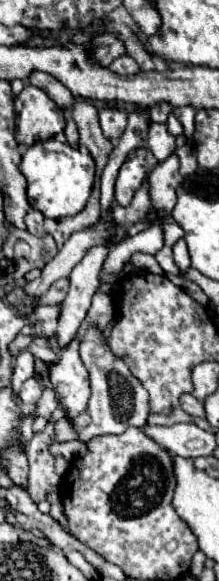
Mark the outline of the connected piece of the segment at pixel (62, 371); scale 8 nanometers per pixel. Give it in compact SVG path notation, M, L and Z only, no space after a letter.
M52 334L48 338L48 346L58 354L58 362L46 364L50 382L60 400L60 406L66 406L68 410L68 420L74 420L74 416L86 410L90 394L88 370L84 370L78 354L80 340L74 338L68 342L68 346L60 346L56 342L56 334Z

